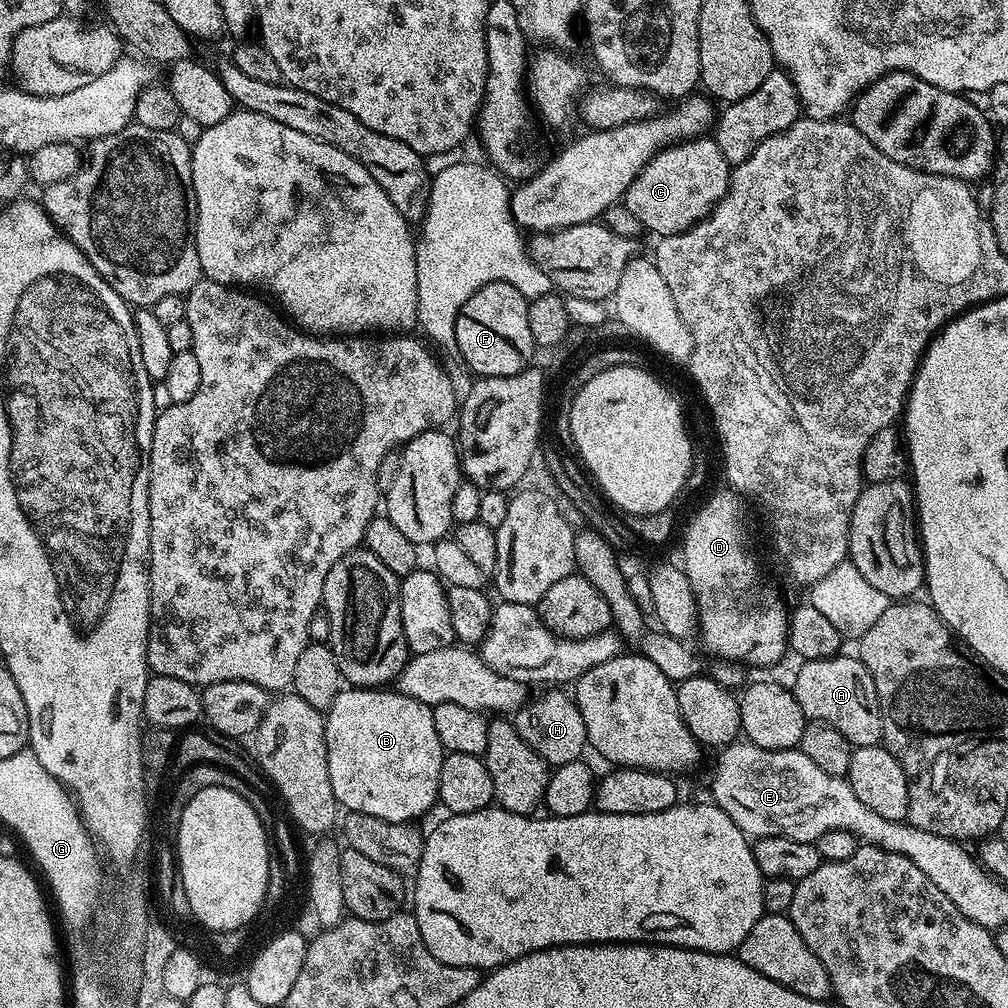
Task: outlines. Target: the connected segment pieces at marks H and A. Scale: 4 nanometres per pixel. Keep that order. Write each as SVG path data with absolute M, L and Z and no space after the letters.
M556 686L541 692L544 693L541 696L533 695L514 713L518 734L526 742L526 746L533 748L550 766L569 764L581 759L585 755L584 748L586 752L589 747L589 742L586 722L582 722L582 714L575 699Z
M837 654L821 660L805 660L796 672L796 681L790 684L798 706L802 706L809 721L829 724L838 730L849 744L865 748L880 744L884 738L882 714L876 687L868 667L855 655Z

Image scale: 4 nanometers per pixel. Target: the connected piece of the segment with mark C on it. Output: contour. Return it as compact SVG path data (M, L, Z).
M707 135L695 140L671 144L656 153L651 162L634 178L622 203L638 218L641 229L656 232L657 237L673 236L703 220L728 189L730 165L718 150L715 139Z

